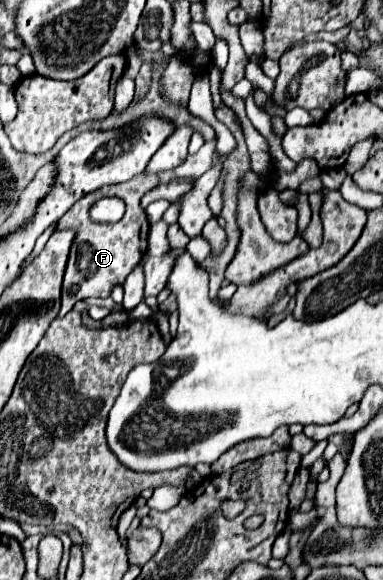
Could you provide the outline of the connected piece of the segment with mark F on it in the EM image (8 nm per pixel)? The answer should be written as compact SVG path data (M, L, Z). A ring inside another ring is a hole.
M139 173L137 177L133 177L121 185L107 185L107 187L101 187L93 193L87 193L85 197L81 197L81 201L77 201L77 205L73 205L73 209L69 209L69 213L65 213L59 219L57 229L77 231L77 237L73 239L71 253L67 259L63 289L61 289L61 309L65 309L65 313L69 313L73 309L73 305L81 299L109 297L111 287L115 283L123 283L125 277L133 271L133 267L141 261L141 257L147 251L149 223L145 219L143 209L139 207L139 199L143 197L143 193L147 193L149 189L153 189L157 185L159 185L157 175ZM105 195L117 195L125 201L127 209L125 209L125 215L121 221L117 221L117 223L93 223L87 219L87 209L91 207L91 203L99 197L105 197Z

